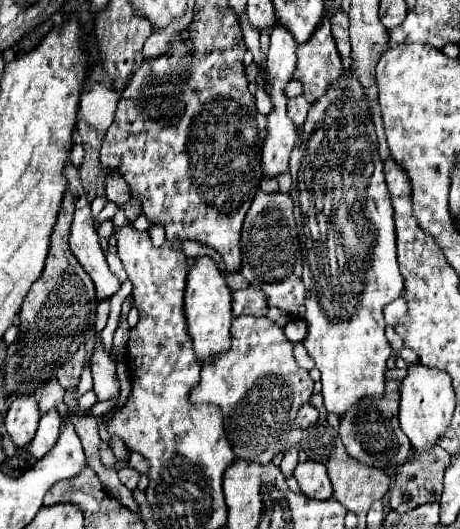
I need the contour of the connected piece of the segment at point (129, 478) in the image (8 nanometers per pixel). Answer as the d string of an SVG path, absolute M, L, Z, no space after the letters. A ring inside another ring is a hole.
M122 467L122 469L118 471L118 477L120 477L120 481L122 481L130 491L134 491L134 489L136 489L138 479L140 479L140 475L138 475L132 467Z

